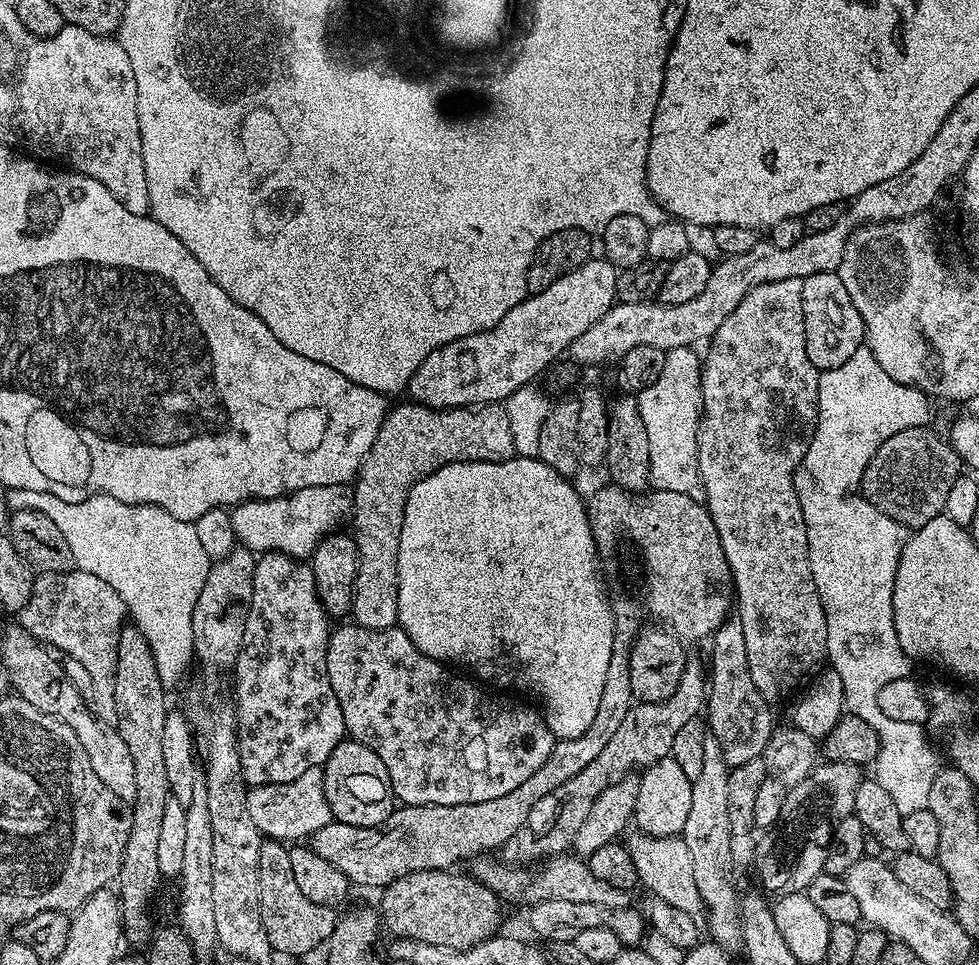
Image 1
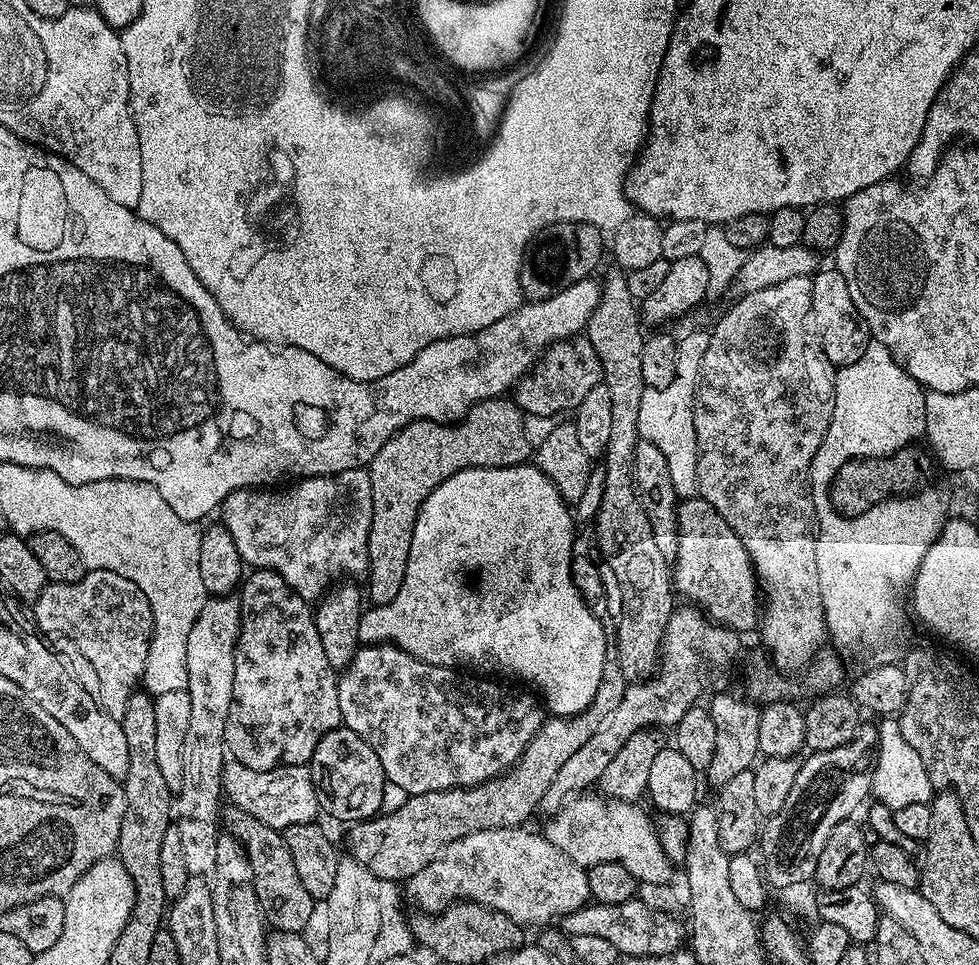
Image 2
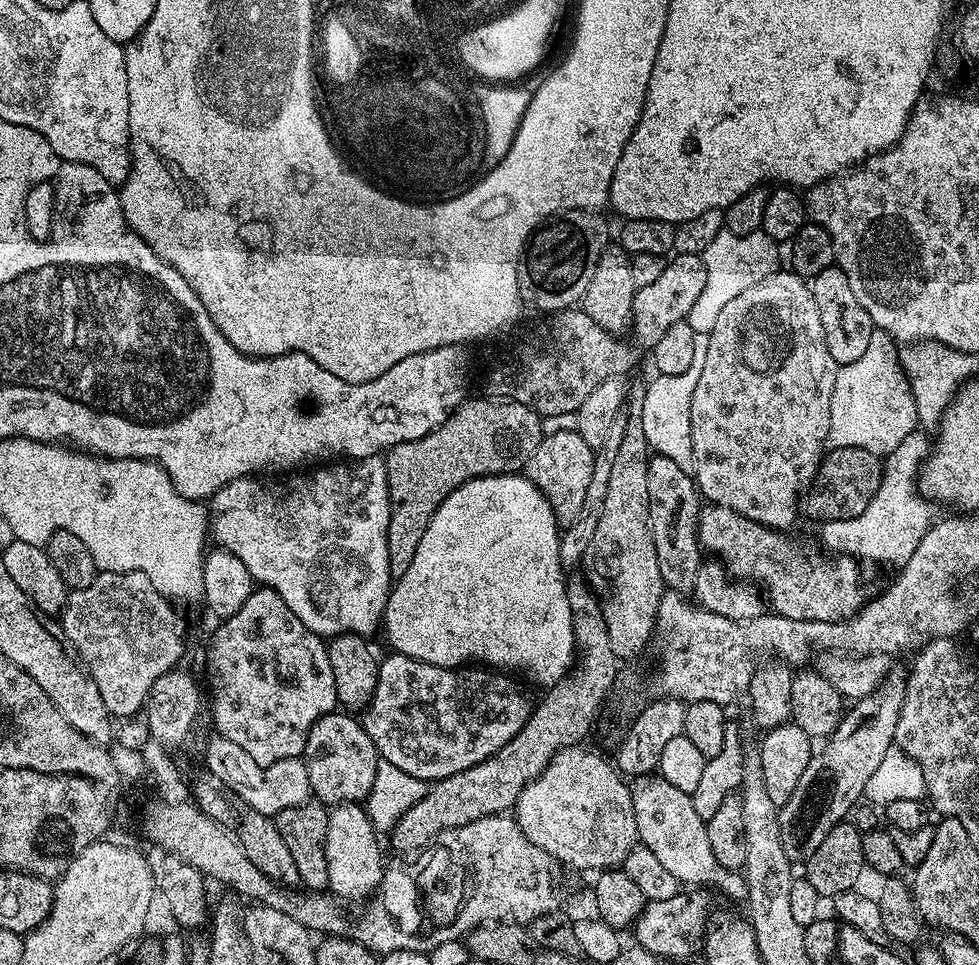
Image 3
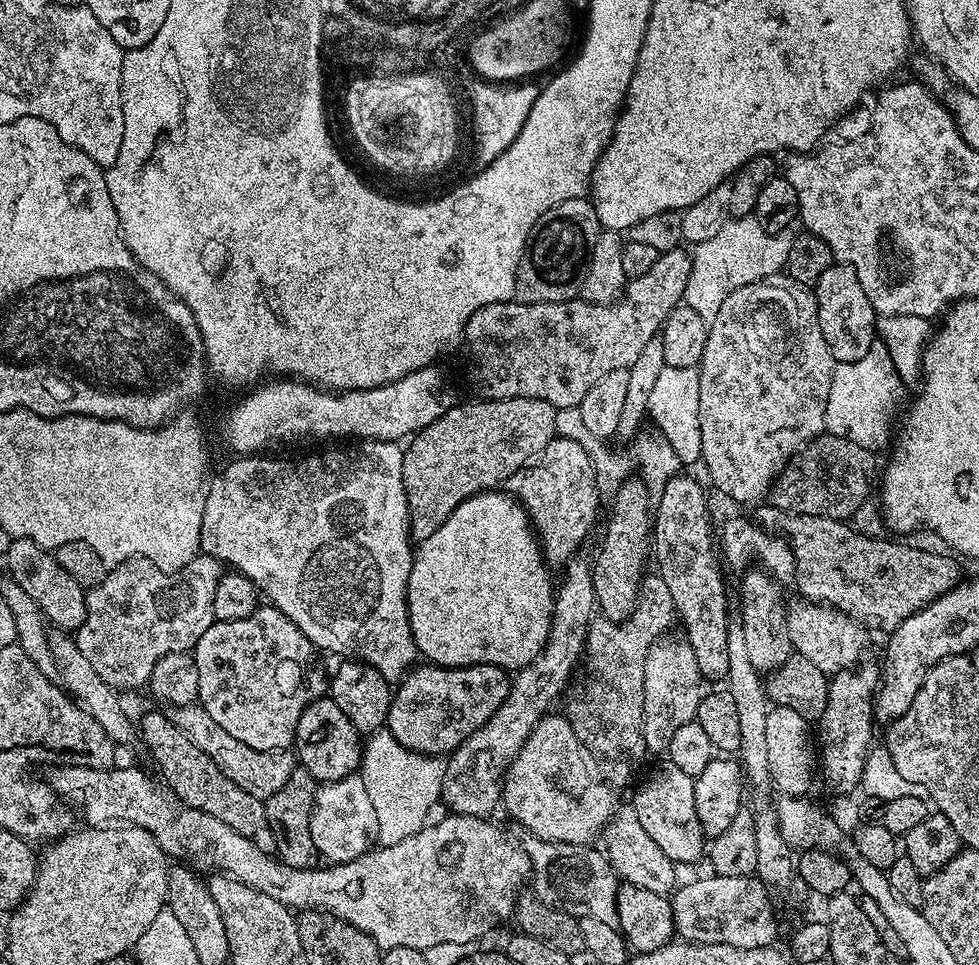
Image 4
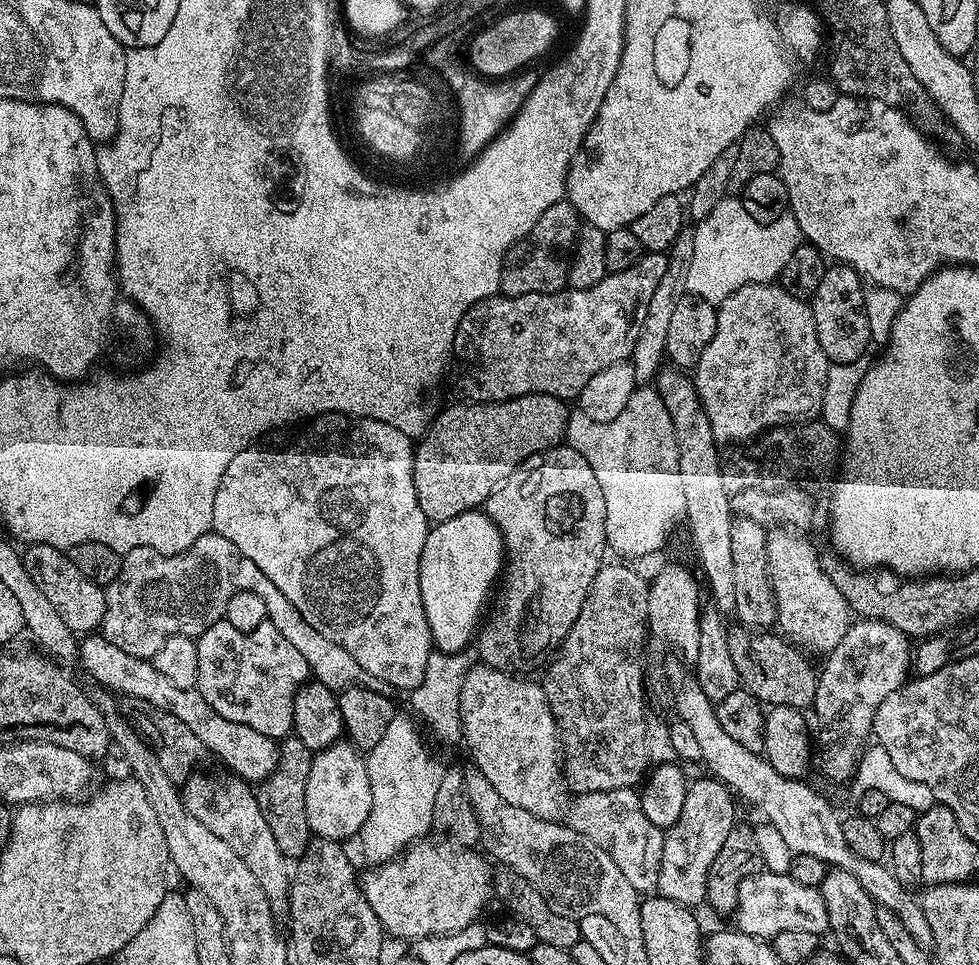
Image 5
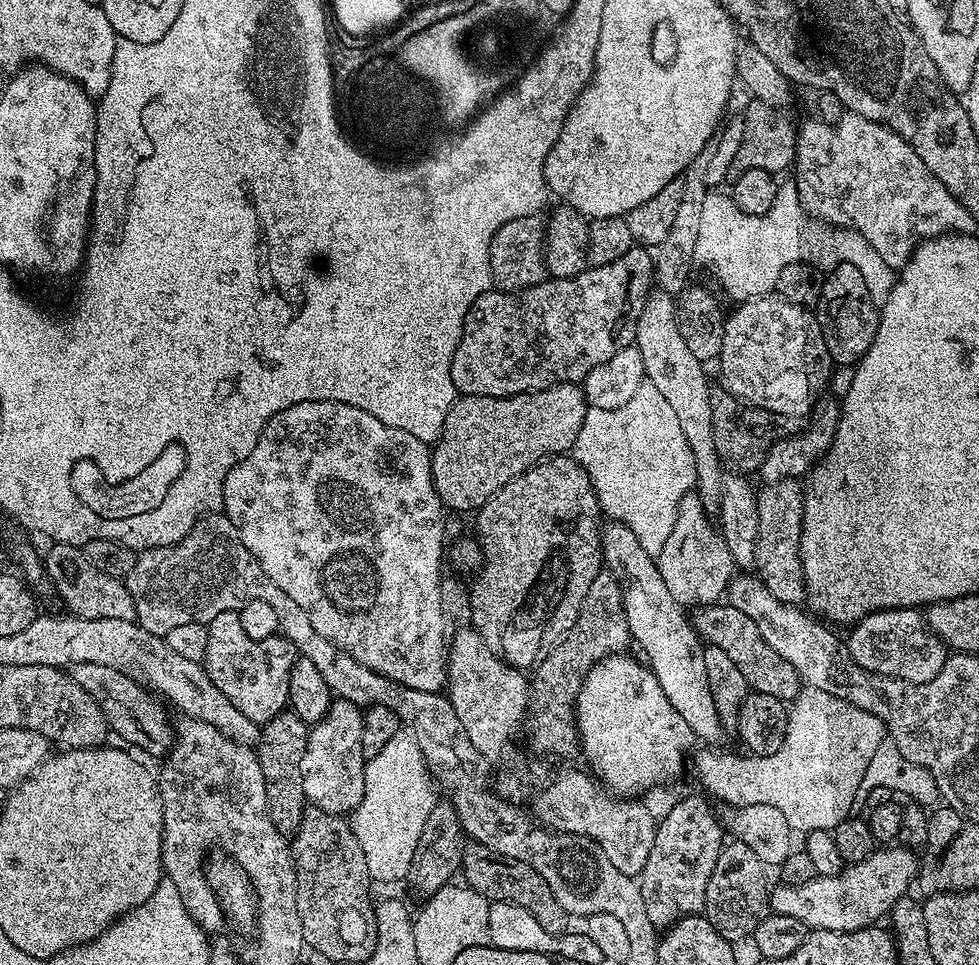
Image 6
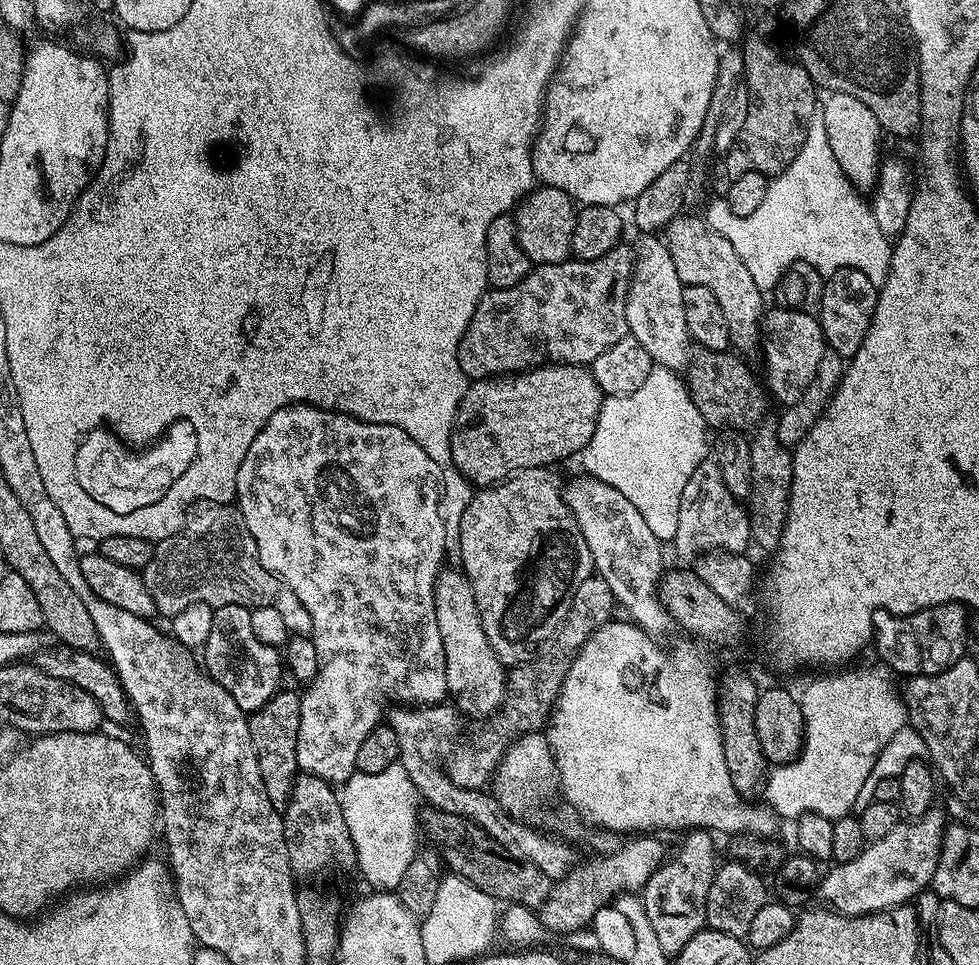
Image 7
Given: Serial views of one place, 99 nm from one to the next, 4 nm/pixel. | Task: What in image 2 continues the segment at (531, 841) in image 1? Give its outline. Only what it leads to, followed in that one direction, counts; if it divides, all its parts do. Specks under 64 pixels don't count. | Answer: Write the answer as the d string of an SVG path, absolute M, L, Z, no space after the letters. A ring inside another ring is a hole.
M692 604L685 605L673 607L670 614L670 622L666 626L666 634L664 635L664 646L660 653L658 671L643 682L632 682L627 685L622 694L622 702L618 702L617 709L610 714L610 718L606 718L606 722L598 730L598 734L594 734L594 738L590 738L590 742L586 742L586 746L582 746L582 750L573 754L566 761L566 766L562 766L562 770L558 770L557 785L565 784L568 788L580 788L576 790L591 789L588 787L591 784L593 787L599 781L606 766L610 766L610 762L614 762L614 754L618 754L618 750L622 750L622 746L626 746L626 742L635 732L661 730L660 728L675 729L676 724L682 722L682 715L701 701L699 699L711 686L718 672L733 662L742 648L743 637L732 628L708 620L699 607Z

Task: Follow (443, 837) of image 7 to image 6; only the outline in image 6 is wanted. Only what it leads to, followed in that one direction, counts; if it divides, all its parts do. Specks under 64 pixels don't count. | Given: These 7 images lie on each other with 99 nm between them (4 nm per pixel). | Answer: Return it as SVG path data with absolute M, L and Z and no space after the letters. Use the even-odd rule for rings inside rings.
M476 844L473 849L473 852L471 849L465 851L464 854L462 865L462 877L464 876L464 878L462 880L465 885L484 896L489 902L498 901L522 906L527 913L531 913L531 916L535 917L535 921L543 929L548 930L551 934L561 935L569 931L570 917L568 912L562 910L562 906L558 906L550 886L546 886L546 878L542 878L542 874L538 874L538 870L526 866L526 862L506 858L481 844Z

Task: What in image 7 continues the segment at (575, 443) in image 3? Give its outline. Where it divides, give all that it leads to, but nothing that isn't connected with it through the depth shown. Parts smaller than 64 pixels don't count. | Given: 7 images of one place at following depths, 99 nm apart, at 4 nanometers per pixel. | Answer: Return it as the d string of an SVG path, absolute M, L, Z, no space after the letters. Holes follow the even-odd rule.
M551 467L523 468L520 472L509 475L507 480L500 481L499 484L484 486L473 495L470 506L466 506L466 514L462 514L460 523L460 545L462 546L462 558L460 564L462 571L472 584L476 605L482 618L482 630L486 630L486 638L490 646L496 652L501 664L505 666L515 666L525 664L533 659L541 651L542 646L547 645L552 637L556 635L556 629L564 622L568 615L574 594L582 582L586 582L593 575L594 569L590 558L590 546L586 546L586 538L582 538L582 530L578 530L578 522L574 514L568 509L568 503L564 500L562 491L562 479Z

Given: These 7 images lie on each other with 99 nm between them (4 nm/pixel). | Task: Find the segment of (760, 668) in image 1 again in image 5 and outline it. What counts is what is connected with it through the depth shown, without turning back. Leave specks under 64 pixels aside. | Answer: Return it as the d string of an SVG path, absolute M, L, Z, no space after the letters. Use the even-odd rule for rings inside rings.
M779 283L747 284L716 310L716 329L710 346L702 350L702 358L694 366L694 383L700 395L700 407L710 418L713 438L720 446L740 444L759 437L767 424L806 422L817 419L822 410L822 390L826 390L826 374L830 361L818 342L814 314L808 300L800 300Z

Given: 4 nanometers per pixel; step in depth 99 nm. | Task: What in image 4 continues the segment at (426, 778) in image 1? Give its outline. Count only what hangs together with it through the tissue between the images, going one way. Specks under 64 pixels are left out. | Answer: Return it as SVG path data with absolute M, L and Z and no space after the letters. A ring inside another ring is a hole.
M425 663L424 668L420 667L413 667L412 671L395 685L386 728L402 746L426 756L444 758L455 751L458 745L466 742L500 709L508 700L508 691L512 689L509 673L493 664L475 664L469 668L441 668Z

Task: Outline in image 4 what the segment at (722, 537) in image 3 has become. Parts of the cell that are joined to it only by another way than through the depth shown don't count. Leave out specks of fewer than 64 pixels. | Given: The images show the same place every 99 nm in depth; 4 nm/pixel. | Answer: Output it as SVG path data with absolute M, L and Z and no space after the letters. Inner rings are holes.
M764 506L759 523L768 530L779 530L793 548L797 562L794 586L805 600L830 604L857 620L865 629L877 628L891 634L906 618L922 610L939 596L961 583L961 561L955 555L923 552L912 544L875 540L851 528L851 523L834 516L783 516L779 507Z

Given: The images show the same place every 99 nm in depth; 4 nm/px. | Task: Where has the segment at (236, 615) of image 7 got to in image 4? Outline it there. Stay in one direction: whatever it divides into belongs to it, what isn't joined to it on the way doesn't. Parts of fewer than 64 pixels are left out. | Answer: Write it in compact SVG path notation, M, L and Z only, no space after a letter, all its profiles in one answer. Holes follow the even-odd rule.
M257 606L250 618L237 620L216 620L198 638L194 649L198 666L198 703L201 708L227 730L238 742L246 742L259 752L283 752L291 749L296 742L298 718L310 702L321 699L329 691L330 680L324 676L320 665L321 653L316 645L282 614L282 610L271 606Z

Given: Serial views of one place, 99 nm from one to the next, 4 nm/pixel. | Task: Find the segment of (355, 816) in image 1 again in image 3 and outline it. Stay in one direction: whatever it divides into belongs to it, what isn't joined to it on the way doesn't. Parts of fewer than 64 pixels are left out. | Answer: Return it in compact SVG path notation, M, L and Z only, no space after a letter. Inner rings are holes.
M344 710L326 714L314 722L306 738L302 759L312 787L311 795L326 806L366 801L374 784L376 768L381 762L374 742L370 742L370 734L366 734L363 723L352 716L355 715Z

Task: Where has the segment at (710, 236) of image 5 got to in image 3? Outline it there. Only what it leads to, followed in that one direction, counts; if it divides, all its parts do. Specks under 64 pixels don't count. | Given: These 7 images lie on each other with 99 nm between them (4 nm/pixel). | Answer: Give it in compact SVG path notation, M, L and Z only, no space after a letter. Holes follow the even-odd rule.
M725 230L718 234L718 238L714 238L714 242L710 242L710 246L702 253L706 266L706 288L702 290L698 302L694 302L687 318L697 337L707 337L714 330L714 321L718 319L718 314L722 314L723 308L732 299L738 298L742 290L750 290L750 286L762 282L777 271L776 248L777 241L762 231L739 236Z

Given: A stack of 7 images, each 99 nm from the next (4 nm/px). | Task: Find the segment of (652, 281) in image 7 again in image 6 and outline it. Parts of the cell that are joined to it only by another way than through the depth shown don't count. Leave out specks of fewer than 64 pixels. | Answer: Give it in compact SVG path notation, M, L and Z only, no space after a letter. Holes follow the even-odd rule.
M663 292L653 293L648 297L647 304L639 315L636 327L636 338L634 346L642 356L642 364L647 383L657 387L665 396L666 402L673 407L674 414L681 422L682 434L686 435L687 444L690 446L691 454L695 459L696 492L706 506L717 505L720 501L721 482L724 477L722 461L716 452L713 442L712 406L714 397L708 389L708 376L704 373L705 365L690 350L686 350L686 340L682 338L679 324L678 308L675 299Z

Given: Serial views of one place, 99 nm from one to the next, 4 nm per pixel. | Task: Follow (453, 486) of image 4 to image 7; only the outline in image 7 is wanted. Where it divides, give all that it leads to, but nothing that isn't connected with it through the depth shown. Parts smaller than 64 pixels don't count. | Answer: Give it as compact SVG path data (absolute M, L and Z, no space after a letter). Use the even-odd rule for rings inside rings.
M544 364L540 368L530 368L526 372L518 372L510 376L492 376L489 380L473 380L464 391L462 402L456 411L454 426L452 427L452 463L473 486L491 486L507 480L510 474L520 472L523 468L542 468L556 466L559 460L568 460L572 455L583 453L584 447L590 442L594 434L594 426L598 422L600 408L605 402L605 395L601 392L598 382L594 378L591 367L583 364Z

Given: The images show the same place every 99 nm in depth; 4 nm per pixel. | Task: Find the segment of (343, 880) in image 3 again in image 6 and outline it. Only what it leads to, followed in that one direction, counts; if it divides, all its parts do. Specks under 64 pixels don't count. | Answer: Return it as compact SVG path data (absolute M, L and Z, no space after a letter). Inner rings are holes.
M336 698L327 714L317 724L311 725L306 742L306 758L302 758L302 790L305 801L311 807L344 816L352 814L362 802L366 761L362 754L363 721L361 705Z

